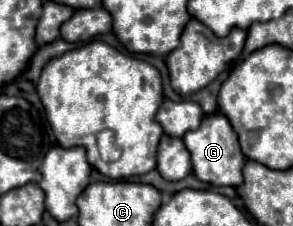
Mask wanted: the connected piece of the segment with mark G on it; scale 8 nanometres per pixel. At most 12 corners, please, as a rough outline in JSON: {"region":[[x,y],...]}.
{"region":[[223,113],[183,137],[199,181],[239,187],[245,155]]}

